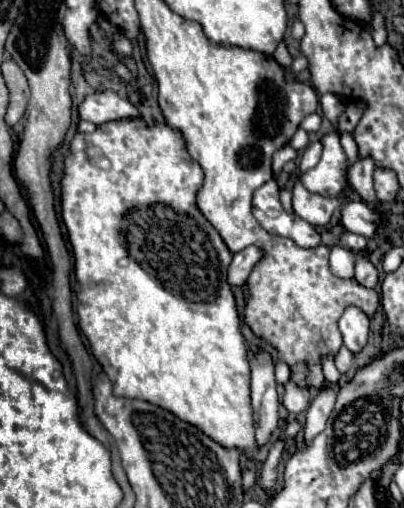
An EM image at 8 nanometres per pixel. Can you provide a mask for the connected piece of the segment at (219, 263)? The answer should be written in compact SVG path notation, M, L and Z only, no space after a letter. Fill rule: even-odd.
M117 120L107 122L97 128L93 134L75 134L69 144L69 156L65 158L65 176L61 180L61 210L63 222L69 232L69 240L75 254L75 278L77 278L77 316L79 328L85 332L93 356L103 366L105 374L113 382L113 394L121 398L139 398L147 400L155 406L161 406L173 412L183 422L189 422L203 430L211 440L219 442L223 448L237 448L247 458L255 454L255 422L249 398L249 362L247 362L247 346L241 334L241 320L237 312L237 302L233 290L227 282L227 268L231 264L233 254L227 244L219 236L219 232L207 222L207 218L197 208L197 192L203 186L203 170L201 166L187 154L183 136L169 128L167 124L157 124L151 128L145 120Z

